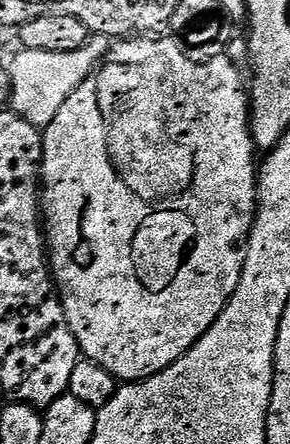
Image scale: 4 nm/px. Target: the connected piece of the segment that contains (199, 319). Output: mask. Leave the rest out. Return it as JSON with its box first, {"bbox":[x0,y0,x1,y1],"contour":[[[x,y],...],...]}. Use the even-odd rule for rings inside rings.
{"bbox":[41,34,259,382],"contour":[[[140,34],[134,38],[123,38],[114,43],[105,57],[105,63],[98,69],[94,79],[88,78],[85,82],[81,82],[81,86],[77,86],[77,90],[73,90],[73,94],[69,94],[65,106],[61,106],[61,110],[57,110],[57,118],[53,118],[53,122],[49,122],[46,128],[42,129],[41,216],[45,221],[45,243],[49,249],[51,274],[57,285],[59,299],[63,301],[69,330],[79,343],[80,353],[86,359],[109,370],[109,374],[113,374],[116,381],[119,382],[148,380],[150,376],[164,372],[166,368],[173,366],[181,357],[187,355],[190,348],[211,329],[213,322],[219,319],[223,308],[230,302],[231,296],[237,290],[237,286],[241,282],[241,274],[245,270],[247,244],[251,240],[251,228],[255,224],[259,198],[257,160],[255,164],[257,149],[250,131],[243,130],[239,137],[235,137],[239,132],[237,121],[228,122],[227,132],[231,137],[228,138],[227,145],[220,152],[213,145],[207,144],[204,146],[203,152],[199,152],[195,156],[193,149],[183,145],[183,132],[189,131],[191,124],[202,122],[203,116],[199,111],[210,106],[211,95],[218,88],[223,92],[238,90],[239,72],[235,69],[234,62],[227,60],[226,55],[218,56],[212,60],[202,60],[192,55],[178,39],[175,39],[176,41],[159,39],[163,38],[152,38],[150,35]],[[215,164],[235,164],[235,168],[215,168]],[[190,188],[191,193],[188,194],[183,208],[187,211],[188,218],[191,219],[191,228],[187,224],[163,224],[162,214],[151,212],[150,206],[143,201],[171,200],[174,196],[189,191]]]}

